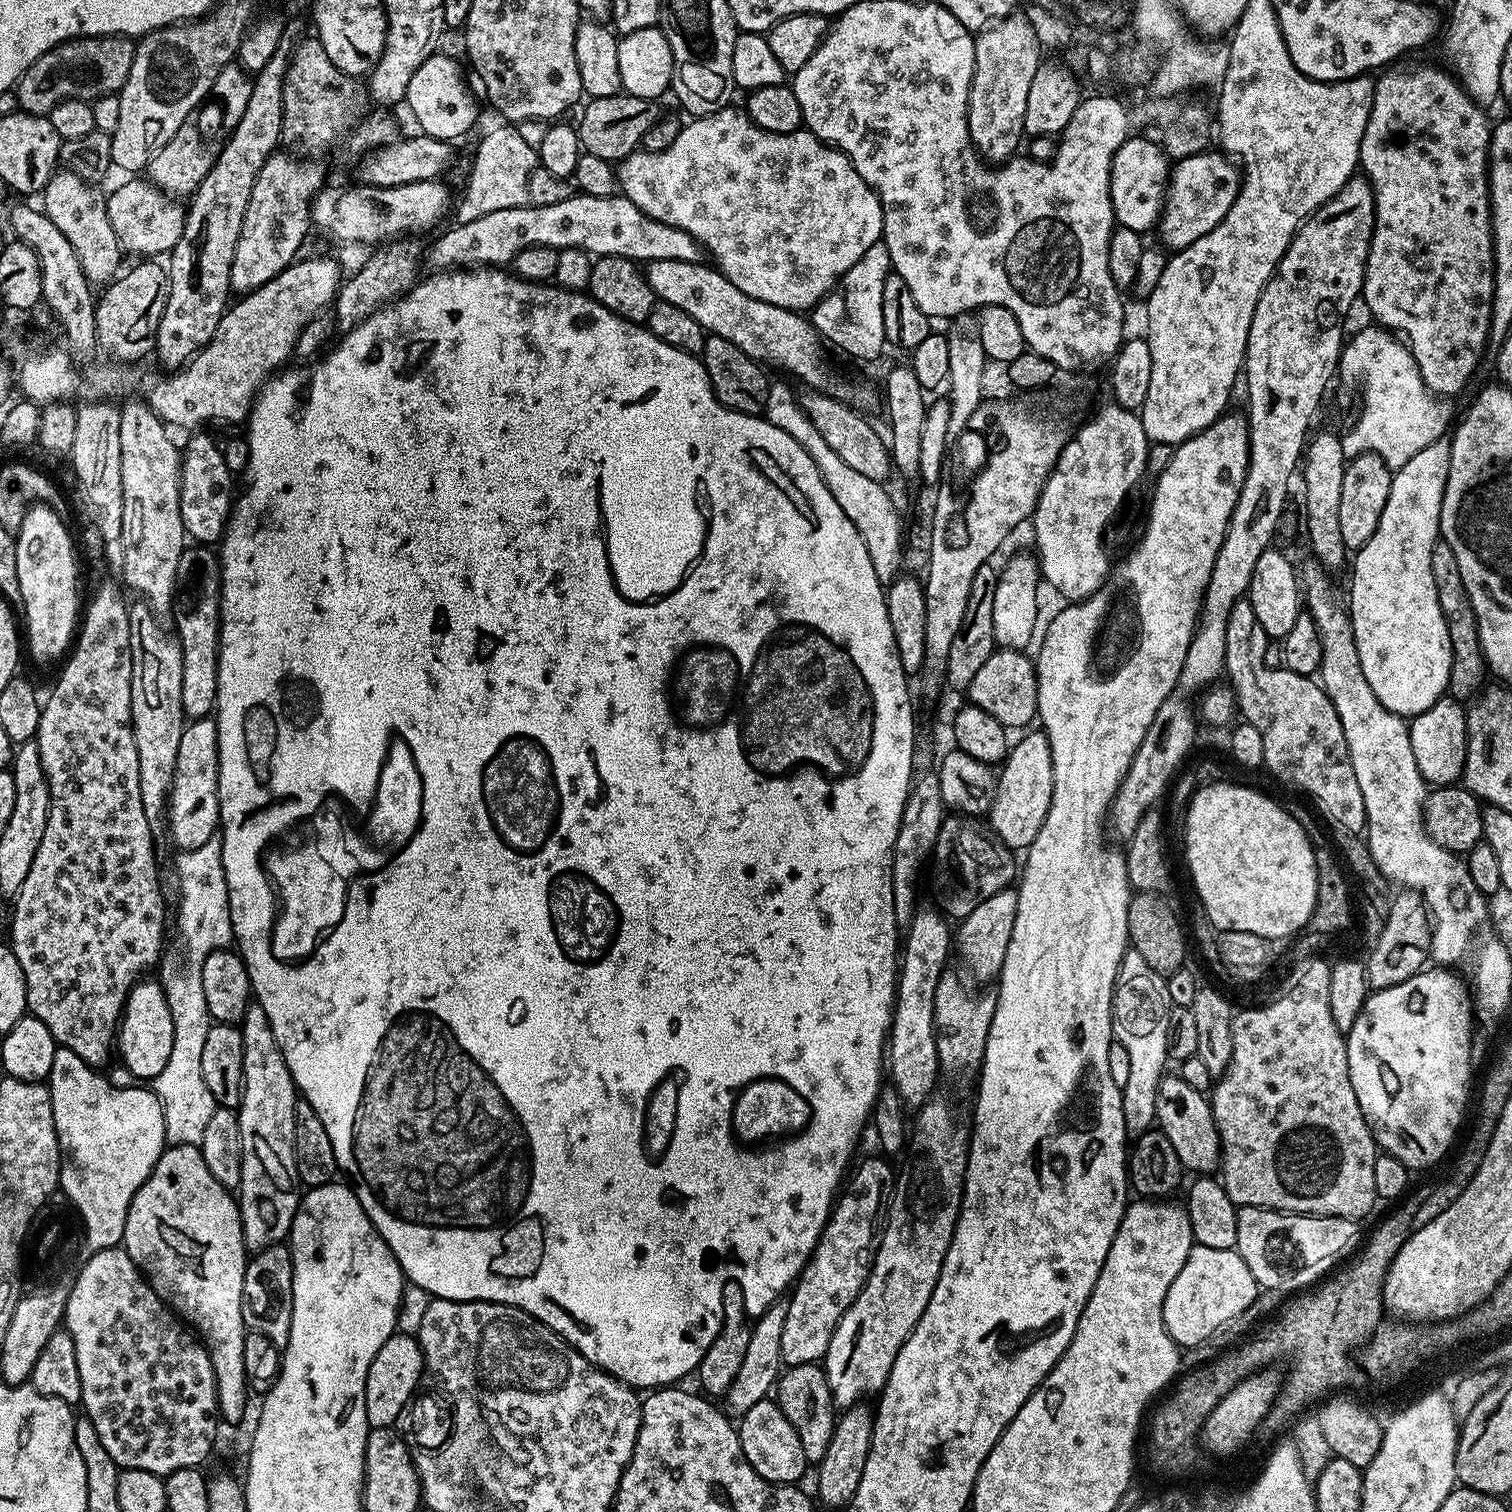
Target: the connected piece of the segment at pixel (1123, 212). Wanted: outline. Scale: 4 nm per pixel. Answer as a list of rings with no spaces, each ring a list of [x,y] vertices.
[[[1141,134],[1122,142],[1122,146],[1118,146],[1118,154],[1114,154],[1110,170],[1110,198],[1116,223],[1121,228],[1129,228],[1141,234],[1148,234],[1151,228],[1153,231],[1159,225],[1170,171],[1170,157],[1165,149],[1157,141],[1156,145],[1146,137]]]

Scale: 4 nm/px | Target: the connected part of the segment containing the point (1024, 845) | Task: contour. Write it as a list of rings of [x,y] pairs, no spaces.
[[[1043,730],[1032,731],[1025,731],[1021,735],[1025,736],[1009,747],[996,777],[992,805],[986,813],[986,820],[992,823],[991,831],[995,839],[1013,850],[1026,850],[1034,838],[1038,838],[1038,830],[1042,830],[1042,822],[1046,822],[1046,814],[1050,810],[1050,798],[1054,790],[1054,762],[1048,734]]]

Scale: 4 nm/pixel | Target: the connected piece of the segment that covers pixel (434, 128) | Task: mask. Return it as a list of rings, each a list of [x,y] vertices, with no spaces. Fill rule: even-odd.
[[[432,53],[430,58],[418,66],[407,86],[405,103],[408,104],[423,135],[449,142],[464,135],[478,118],[478,104],[474,100],[457,62],[442,54]]]

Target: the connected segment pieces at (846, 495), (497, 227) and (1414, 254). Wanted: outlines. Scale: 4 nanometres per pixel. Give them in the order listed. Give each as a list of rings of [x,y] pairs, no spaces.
[[[769,383],[762,415],[774,426],[778,426],[778,430],[786,430],[786,434],[790,434],[790,438],[794,438],[794,442],[798,442],[798,446],[802,446],[810,458],[814,458],[830,494],[834,494],[834,502],[842,506],[842,514],[846,514],[854,530],[858,530],[866,546],[866,554],[870,554],[874,574],[878,574],[881,584],[891,584],[902,572],[902,545],[906,540],[906,532],[900,526],[902,512],[891,501],[888,488],[881,481],[865,478],[859,470],[852,469],[847,462],[842,462],[842,458],[838,458],[838,454],[834,454],[834,450],[830,450],[830,445],[822,439],[822,434],[818,434],[818,426],[814,426],[814,422],[800,407],[797,393],[792,393],[786,385]]]
[[[574,194],[570,198],[566,198],[566,202],[558,202],[555,206],[527,206],[525,208],[514,208],[491,211],[490,214],[482,214],[480,218],[469,222],[466,225],[456,224],[452,226],[449,232],[441,234],[440,238],[433,244],[432,249],[427,249],[426,260],[433,264],[436,270],[467,270],[470,268],[487,268],[489,266],[508,266],[518,254],[522,254],[522,250],[527,248],[581,248],[583,252],[591,254],[593,257],[601,256],[621,256],[627,260],[635,260],[637,262],[647,262],[650,260],[677,260],[678,262],[697,262],[701,259],[702,249],[700,243],[690,234],[686,234],[686,230],[678,230],[674,226],[666,226],[666,222],[658,222],[654,218],[650,218],[642,210],[638,210],[638,206],[634,206],[634,202],[630,202],[630,198],[623,194],[615,196],[607,196],[606,198],[594,198],[583,194]]]
[[[1408,64],[1405,68],[1393,67],[1393,72],[1385,71],[1381,80],[1375,81],[1376,89],[1372,99],[1370,118],[1360,143],[1359,167],[1370,182],[1376,207],[1376,221],[1372,231],[1372,241],[1368,251],[1368,265],[1364,271],[1362,304],[1368,307],[1371,318],[1381,328],[1399,334],[1406,341],[1409,351],[1420,367],[1422,382],[1431,392],[1441,398],[1456,396],[1468,384],[1468,379],[1476,372],[1484,350],[1488,345],[1488,331],[1491,326],[1491,306],[1494,298],[1495,250],[1492,248],[1492,208],[1489,196],[1489,148],[1493,125],[1481,105],[1472,101],[1460,81],[1447,67],[1435,68],[1432,64]]]

